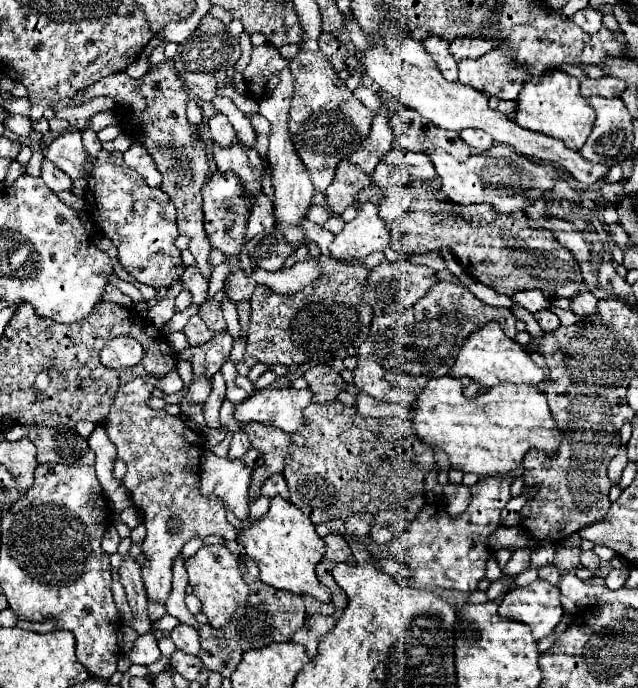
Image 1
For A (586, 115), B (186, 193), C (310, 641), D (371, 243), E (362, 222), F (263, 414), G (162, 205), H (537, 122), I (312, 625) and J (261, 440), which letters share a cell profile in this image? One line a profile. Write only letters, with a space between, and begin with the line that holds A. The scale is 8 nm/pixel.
A H
B
C I
D E
F
G
J

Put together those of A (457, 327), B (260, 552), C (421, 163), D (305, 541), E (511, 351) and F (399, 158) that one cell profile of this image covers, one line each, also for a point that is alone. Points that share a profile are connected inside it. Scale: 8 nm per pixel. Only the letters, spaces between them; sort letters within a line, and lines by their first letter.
A
B D
C F
E

